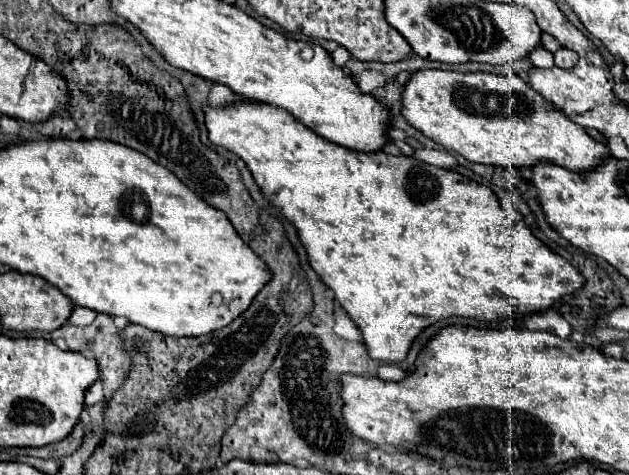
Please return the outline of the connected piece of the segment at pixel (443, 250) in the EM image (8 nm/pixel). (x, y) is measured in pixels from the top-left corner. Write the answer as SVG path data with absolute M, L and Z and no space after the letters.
M243 101L243 103L231 105L231 107L205 107L205 123L209 129L211 143L217 147L225 147L225 149L233 151L235 155L239 155L247 163L249 171L253 173L253 179L257 181L257 185L261 187L265 197L297 227L299 239L309 253L311 267L319 273L323 283L335 291L335 299L347 311L347 315L355 321L355 325L361 329L367 351L377 361L395 361L395 363L403 361L411 349L411 343L417 339L417 335L425 327L429 327L441 319L471 317L471 319L479 319L479 321L492 322L504 320L515 313L523 317L523 315L537 313L541 309L551 309L563 297L573 295L583 287L581 273L567 259L553 253L543 241L539 241L531 233L531 229L525 225L523 215L519 211L503 209L497 203L497 197L493 195L493 191L489 187L485 187L473 179L467 179L457 171L439 169L439 167L433 167L429 163L419 161L419 159L415 165L415 161L409 157L399 157L399 161L395 161L397 157L389 157L385 153L371 153L369 155L369 153L357 153L357 151L345 149L341 145L335 145L335 143L319 137L317 133L307 129L301 121L297 121L291 113L285 113L285 109L265 105L265 103Z

